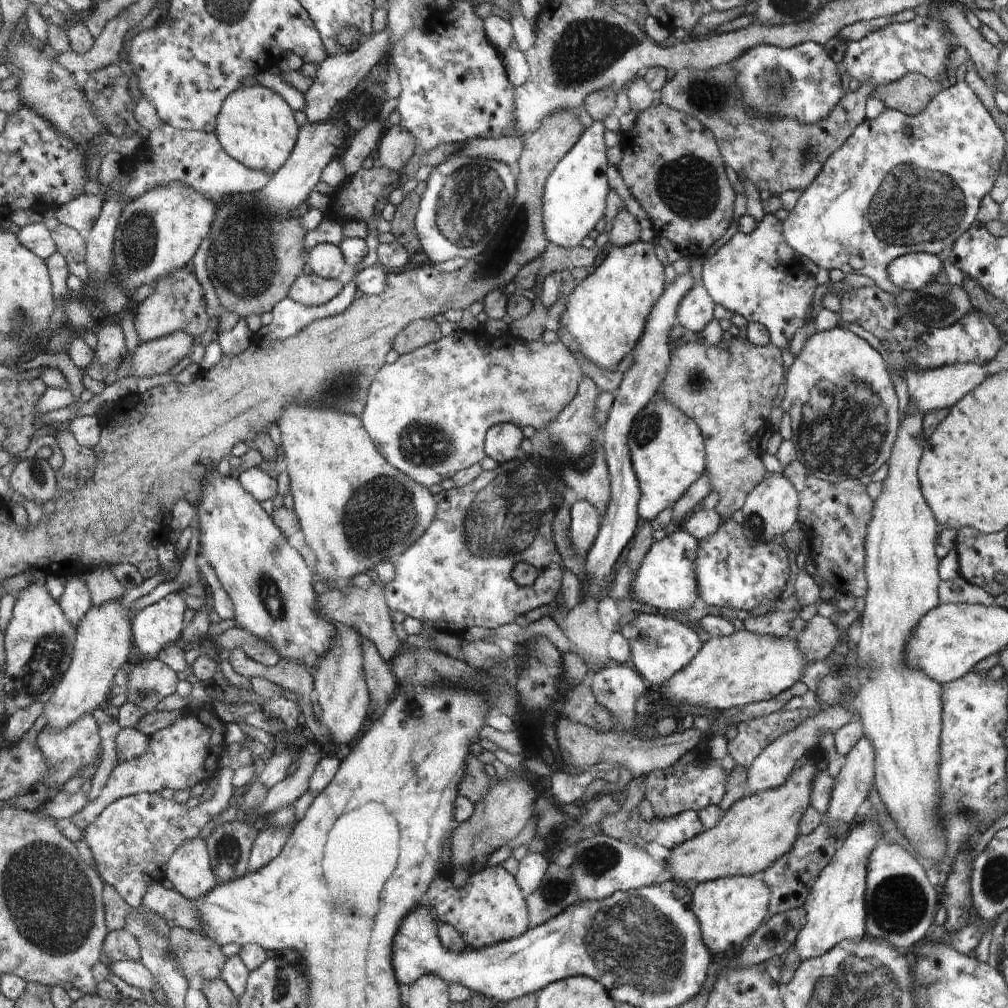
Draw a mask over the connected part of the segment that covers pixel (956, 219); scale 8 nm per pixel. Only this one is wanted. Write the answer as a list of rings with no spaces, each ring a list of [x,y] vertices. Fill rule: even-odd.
[[[957,69],[954,74],[958,74],[960,78],[958,80],[954,79],[949,88],[942,89],[920,114],[907,115],[902,111],[885,107],[876,118],[865,119],[865,122],[861,123],[850,135],[848,142],[837,148],[829,156],[829,160],[822,167],[821,174],[817,176],[816,182],[805,188],[796,206],[790,211],[790,216],[782,221],[785,241],[795,250],[796,254],[810,258],[820,269],[838,268],[845,275],[856,273],[868,276],[876,282],[878,287],[886,291],[892,288],[888,277],[888,266],[894,259],[915,252],[931,255],[940,254],[944,248],[956,243],[960,236],[964,235],[973,226],[982,196],[992,190],[994,182],[998,178],[1000,162],[1002,162],[1002,156],[1004,156],[1005,135],[997,122],[994,122],[994,116],[990,116],[989,109],[985,107],[985,104],[982,104],[977,93],[970,88],[966,81],[964,82],[964,74]]]

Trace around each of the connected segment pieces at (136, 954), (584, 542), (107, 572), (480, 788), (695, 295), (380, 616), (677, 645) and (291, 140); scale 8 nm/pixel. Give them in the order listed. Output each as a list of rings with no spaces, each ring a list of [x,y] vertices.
[[[128,929],[110,931],[105,942],[105,953],[112,963],[139,961],[143,955],[143,946],[134,932],[130,932]]]
[[[578,498],[571,507],[571,535],[570,540],[575,549],[586,555],[592,548],[601,527],[600,513],[591,501]]]
[[[111,566],[94,567],[91,570],[85,570],[81,575],[91,588],[95,606],[102,606],[125,596],[124,586],[118,580],[118,576],[112,572]]]
[[[470,753],[467,770],[460,782],[460,786],[458,786],[459,794],[476,804],[489,794],[488,788],[490,788],[490,778],[484,772],[482,762],[476,758],[476,755]]]
[[[694,285],[677,308],[678,322],[692,332],[700,332],[712,320],[714,300],[703,285]]]
[[[373,582],[370,588],[361,589],[350,587],[347,591],[340,592],[338,589],[328,590],[318,596],[320,610],[326,618],[338,627],[354,627],[364,639],[370,640],[377,648],[379,655],[390,664],[392,658],[398,654],[403,642],[396,635],[391,619],[391,610],[387,602],[380,596],[382,588]]]
[[[640,613],[635,619],[624,623],[619,630],[628,641],[630,658],[634,668],[647,683],[650,689],[660,687],[668,682],[684,667],[700,654],[700,638],[695,630],[690,630],[686,624],[673,618],[666,618],[653,613]]]
[[[260,83],[243,86],[229,96],[219,116],[218,136],[224,148],[238,162],[248,168],[258,169],[274,174],[287,162],[297,146],[298,134],[295,112],[284,102],[284,98],[272,89]]]

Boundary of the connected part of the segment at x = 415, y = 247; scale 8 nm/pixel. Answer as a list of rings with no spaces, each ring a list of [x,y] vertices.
[[[415,191],[406,194],[402,203],[395,208],[394,218],[390,221],[391,233],[395,242],[404,247],[410,257],[410,266],[432,264],[424,252],[415,227],[415,214],[419,207],[419,196]]]

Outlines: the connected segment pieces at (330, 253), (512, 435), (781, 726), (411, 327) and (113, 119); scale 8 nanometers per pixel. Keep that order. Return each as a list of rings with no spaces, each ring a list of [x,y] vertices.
[[[320,243],[313,246],[307,254],[307,262],[313,272],[325,279],[336,279],[344,270],[343,252],[339,245]]]
[[[512,422],[491,426],[488,434],[485,434],[485,456],[500,465],[510,463],[522,456],[520,448],[522,440],[524,440],[522,429]]]
[[[804,708],[782,710],[765,717],[743,722],[738,726],[738,738],[728,741],[727,751],[734,762],[749,768],[774,739],[789,734],[810,718],[811,710]]]
[[[416,319],[398,333],[394,350],[400,355],[408,354],[442,337],[440,326],[434,322],[434,319]]]
[[[117,63],[89,73],[83,88],[93,102],[93,109],[114,135],[121,139],[138,136],[139,130],[143,128],[136,116],[139,102],[136,102],[130,90],[130,76]]]

